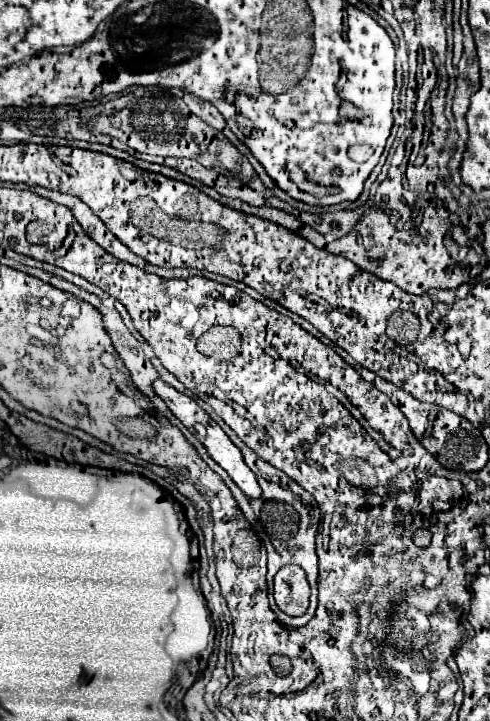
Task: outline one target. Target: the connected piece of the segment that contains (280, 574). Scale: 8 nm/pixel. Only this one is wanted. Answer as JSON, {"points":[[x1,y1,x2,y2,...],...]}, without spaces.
{"points":[[296,564,282,566,274,576,274,600,288,616,302,616,308,608,310,586,306,572]]}

